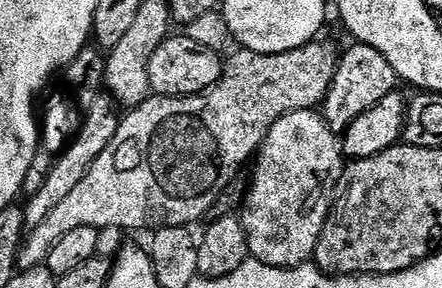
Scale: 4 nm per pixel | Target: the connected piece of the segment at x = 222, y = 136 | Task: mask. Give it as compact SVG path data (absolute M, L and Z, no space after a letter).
M314 40L308 46L300 46L291 52L283 52L282 54L260 54L259 52L242 49L238 49L236 53L227 58L227 61L224 63L220 80L211 88L204 90L202 94L188 94L186 98L149 96L145 99L145 102L130 109L122 117L119 124L119 132L115 132L115 140L111 140L111 144L107 144L107 148L103 148L103 156L99 156L99 160L95 160L95 164L91 164L91 168L83 176L83 180L79 180L79 184L75 184L73 191L48 214L47 220L43 220L43 224L32 227L28 231L25 241L21 243L21 250L17 254L18 271L30 270L42 265L45 257L51 252L51 248L55 248L56 242L62 236L67 236L67 232L71 232L74 228L79 228L80 226L95 228L96 230L116 227L124 232L130 232L130 230L156 232L166 226L192 227L192 222L199 221L205 213L210 213L213 210L215 200L219 200L219 192L223 192L223 188L227 188L227 184L240 175L237 173L240 172L241 165L245 161L248 163L256 155L257 151L261 149L261 141L267 136L271 124L275 124L275 120L279 120L296 110L312 110L324 103L331 86L331 80L335 76L335 68L337 67L337 59L339 57L339 50L336 50L333 46L324 46L321 40Z

